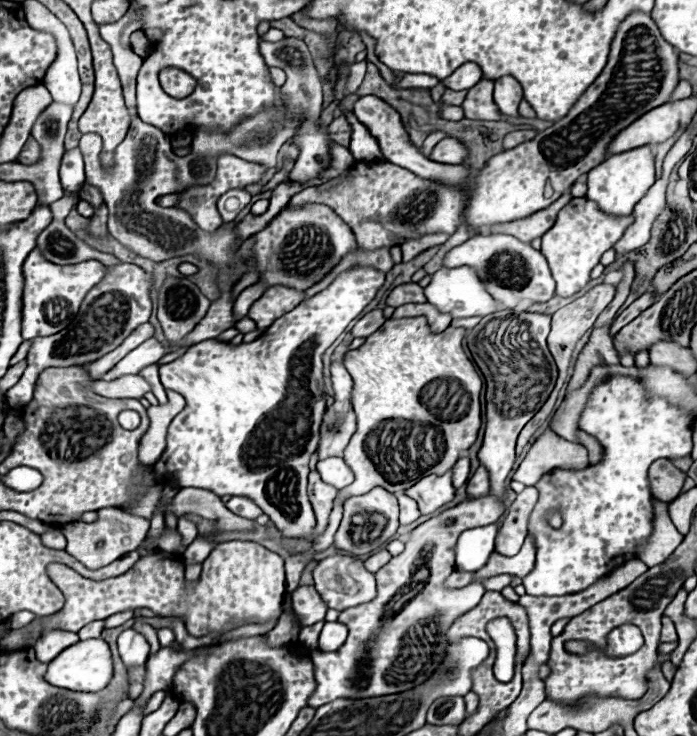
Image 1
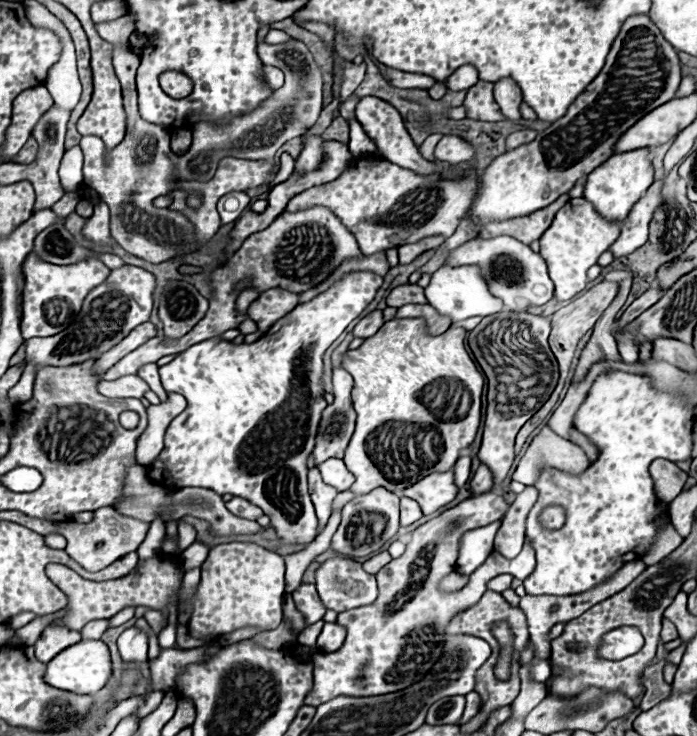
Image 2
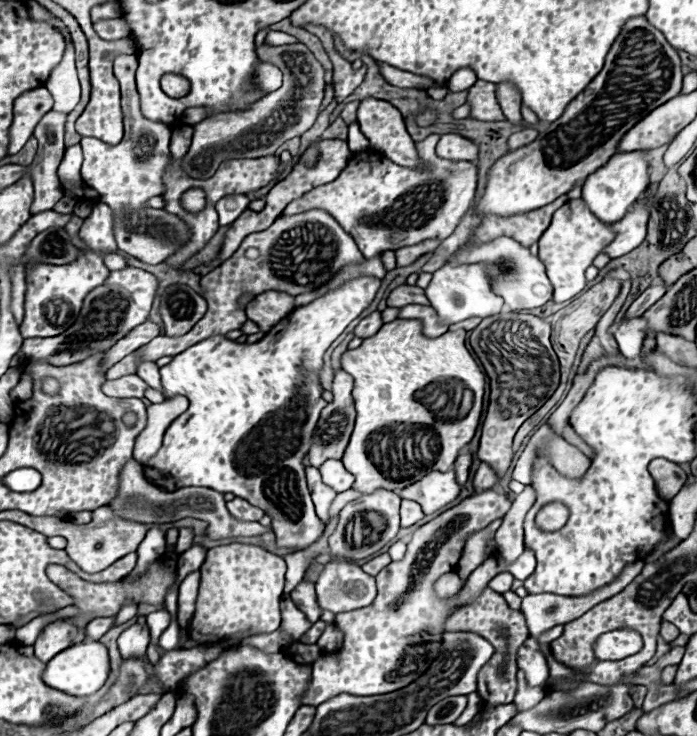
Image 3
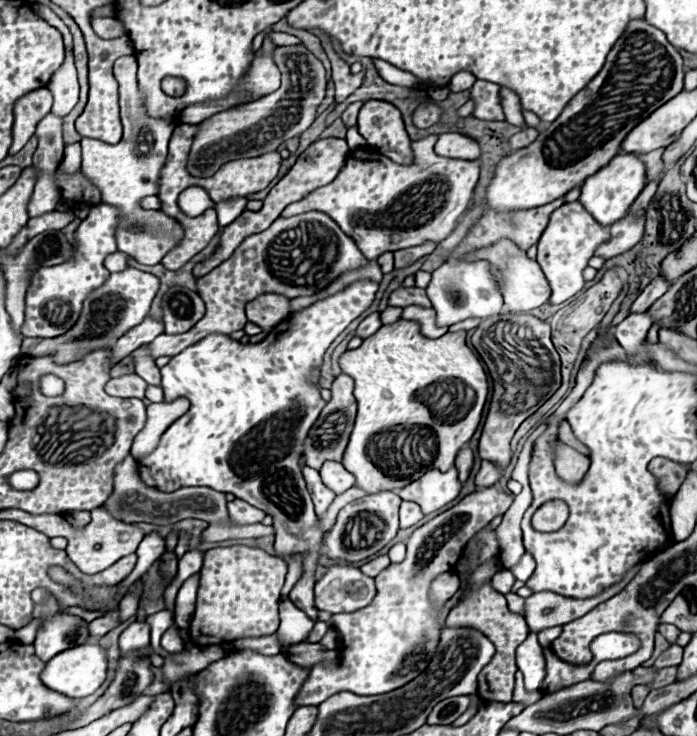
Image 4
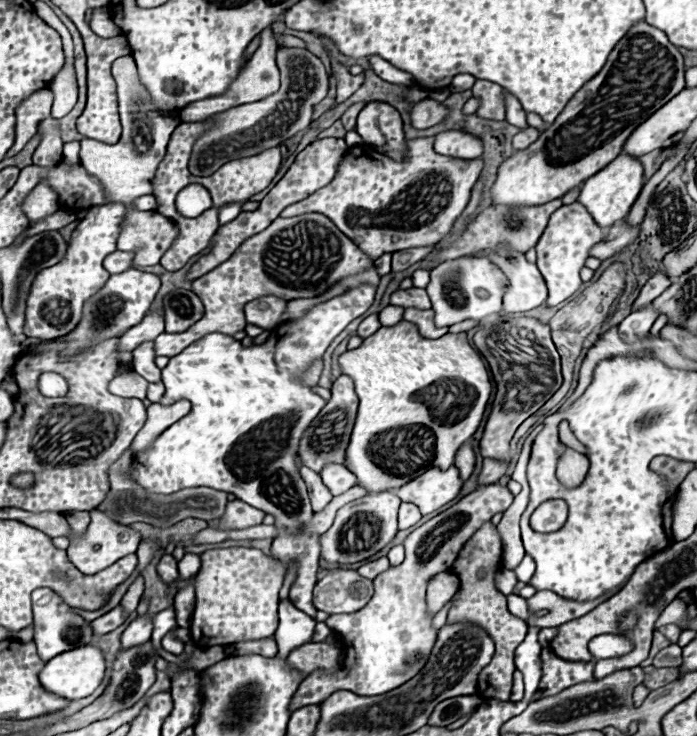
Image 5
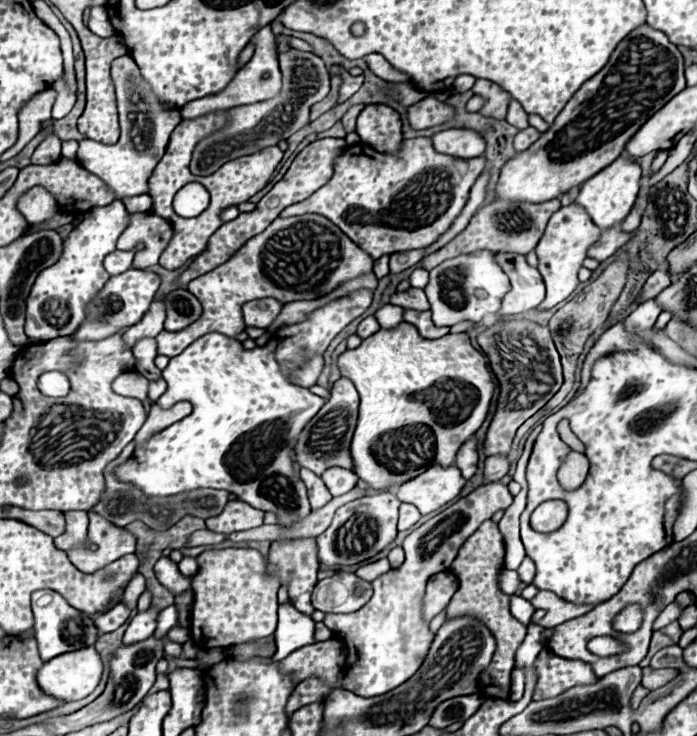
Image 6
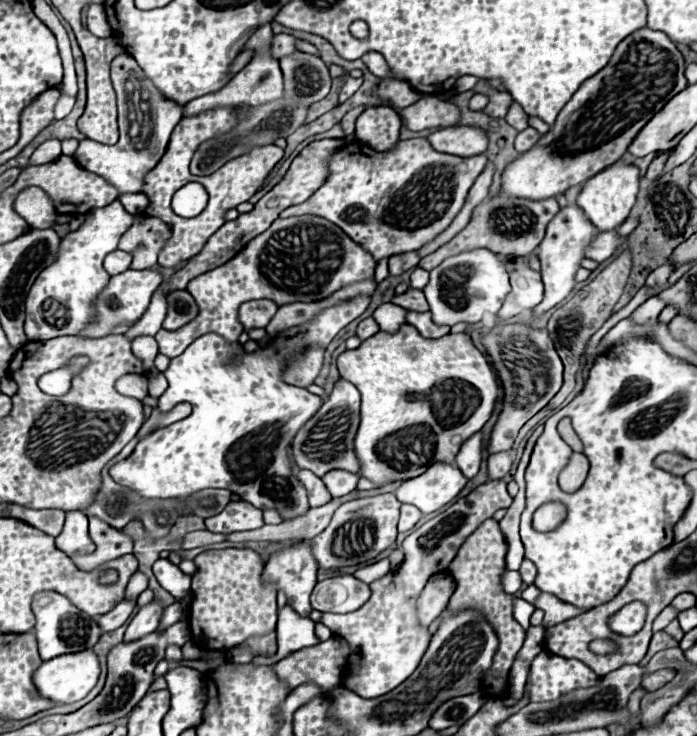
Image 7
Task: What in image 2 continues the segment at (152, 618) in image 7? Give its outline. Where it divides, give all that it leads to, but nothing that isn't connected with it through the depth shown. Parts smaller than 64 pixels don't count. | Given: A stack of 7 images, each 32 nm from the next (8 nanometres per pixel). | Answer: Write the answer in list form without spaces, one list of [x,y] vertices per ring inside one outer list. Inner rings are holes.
[[[136,626],[124,630],[118,638],[118,650],[124,662],[146,662],[148,660],[148,634]]]

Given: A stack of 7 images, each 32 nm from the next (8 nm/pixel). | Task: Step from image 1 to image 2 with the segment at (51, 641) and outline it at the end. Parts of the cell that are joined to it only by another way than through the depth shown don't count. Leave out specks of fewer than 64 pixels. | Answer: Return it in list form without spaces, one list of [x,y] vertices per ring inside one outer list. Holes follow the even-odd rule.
[[[48,626],[44,628],[42,636],[36,640],[36,658],[40,662],[50,662],[56,654],[66,650],[72,644],[78,644],[82,640],[80,630],[66,630],[66,626]]]

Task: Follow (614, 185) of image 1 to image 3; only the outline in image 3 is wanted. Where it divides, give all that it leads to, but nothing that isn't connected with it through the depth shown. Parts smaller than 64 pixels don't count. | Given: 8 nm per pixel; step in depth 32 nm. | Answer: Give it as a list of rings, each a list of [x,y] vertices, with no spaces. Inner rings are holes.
[[[634,152],[634,154],[614,154],[610,162],[602,168],[598,168],[594,174],[590,174],[582,186],[582,200],[586,206],[596,214],[598,220],[604,224],[614,224],[622,220],[628,212],[628,208],[642,196],[646,186],[650,184],[648,178],[648,162],[644,160],[646,152]]]

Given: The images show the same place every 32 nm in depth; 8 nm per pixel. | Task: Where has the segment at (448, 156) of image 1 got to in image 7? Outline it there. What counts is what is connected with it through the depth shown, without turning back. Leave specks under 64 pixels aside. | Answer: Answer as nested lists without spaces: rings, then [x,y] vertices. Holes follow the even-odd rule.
[[[450,126],[426,136],[434,150],[454,156],[476,156],[486,152],[486,134],[474,126]]]

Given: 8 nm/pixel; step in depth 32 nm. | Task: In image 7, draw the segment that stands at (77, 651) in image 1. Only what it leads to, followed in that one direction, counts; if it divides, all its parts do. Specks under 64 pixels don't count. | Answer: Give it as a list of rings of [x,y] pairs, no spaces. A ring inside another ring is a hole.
[[[84,650],[78,654],[64,654],[62,658],[52,658],[50,662],[42,662],[40,668],[34,672],[32,680],[42,698],[52,700],[54,704],[72,704],[82,700],[98,682],[100,676],[100,662],[92,650]]]

